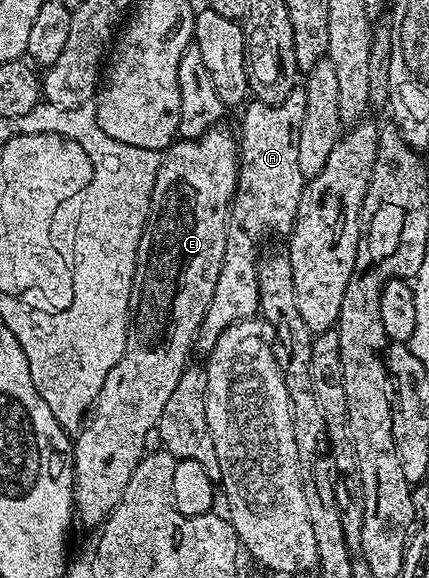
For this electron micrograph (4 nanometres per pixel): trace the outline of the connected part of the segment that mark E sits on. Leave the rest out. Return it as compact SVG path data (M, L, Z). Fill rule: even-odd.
M216 125L197 139L179 139L160 158L147 224L137 249L127 344L121 361L109 369L109 377L105 377L99 399L73 443L74 514L87 525L100 526L121 501L121 493L125 493L129 477L133 477L137 465L148 450L145 437L149 437L149 429L159 426L161 409L165 409L173 388L177 386L177 381L181 381L181 373L189 366L190 359L187 358L191 355L191 347L193 351L199 326L207 316L209 301L213 301L213 289L217 289L217 277L221 277L221 261L225 261L227 222L239 180L239 145L236 136L221 128Z

